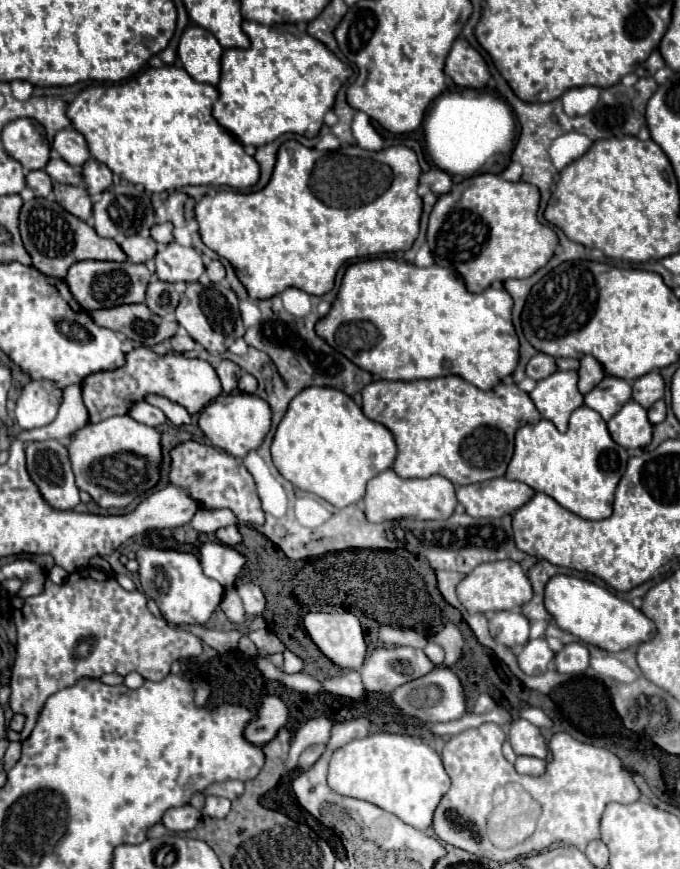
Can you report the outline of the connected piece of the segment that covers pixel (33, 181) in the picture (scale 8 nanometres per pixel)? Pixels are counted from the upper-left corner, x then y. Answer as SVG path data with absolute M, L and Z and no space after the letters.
M31 170L25 180L27 180L27 186L33 188L35 196L45 198L45 196L51 192L53 182L51 182L51 178L45 174L45 170Z

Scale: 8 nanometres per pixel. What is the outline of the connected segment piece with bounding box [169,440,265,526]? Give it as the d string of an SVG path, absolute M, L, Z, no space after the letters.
M195 440L181 442L175 448L171 448L171 470L169 470L169 484L183 488L189 492L189 496L197 502L201 502L203 508L219 510L229 508L237 516L239 524L249 526L261 526L265 522L265 514L257 496L257 484L249 470L231 454L199 444Z

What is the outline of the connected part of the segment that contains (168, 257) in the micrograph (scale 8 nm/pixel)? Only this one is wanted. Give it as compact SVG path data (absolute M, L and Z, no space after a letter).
M177 242L159 246L155 266L155 274L163 282L195 282L205 270L199 252L193 248L183 248Z

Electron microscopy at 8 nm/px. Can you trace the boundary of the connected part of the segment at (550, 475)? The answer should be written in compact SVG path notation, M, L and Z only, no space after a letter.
M579 406L569 418L567 432L559 432L549 420L521 426L515 434L515 452L505 478L525 482L581 518L603 520L611 516L613 494L627 460L627 450L611 440L605 420L595 410Z

